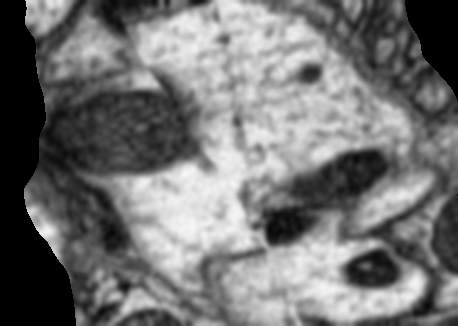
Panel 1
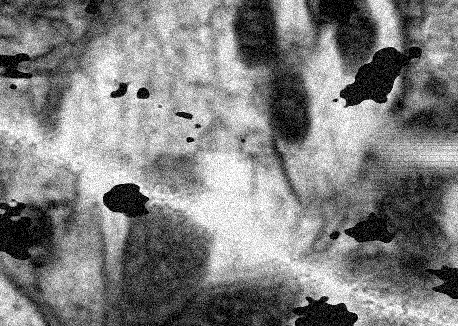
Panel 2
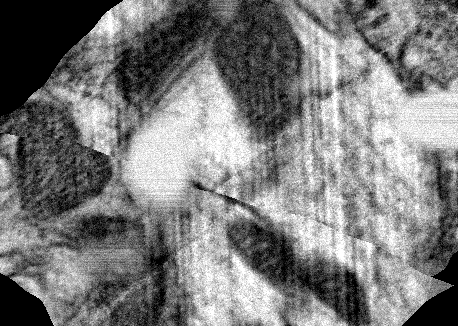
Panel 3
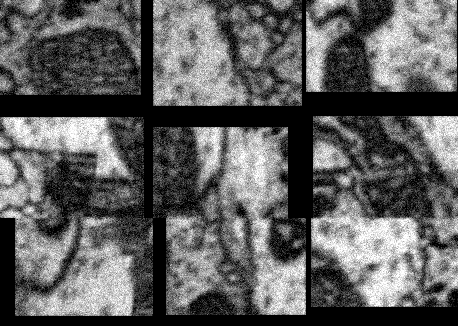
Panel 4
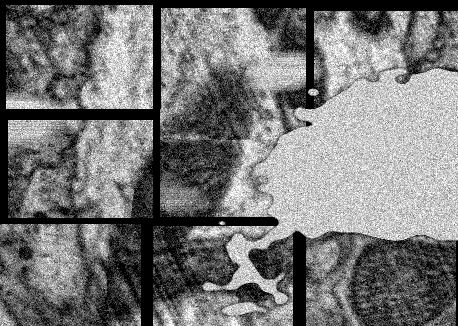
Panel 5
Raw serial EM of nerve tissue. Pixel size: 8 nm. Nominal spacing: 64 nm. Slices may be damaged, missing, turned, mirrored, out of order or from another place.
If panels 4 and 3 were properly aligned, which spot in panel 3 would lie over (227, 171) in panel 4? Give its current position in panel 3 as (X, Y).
(304, 1)

